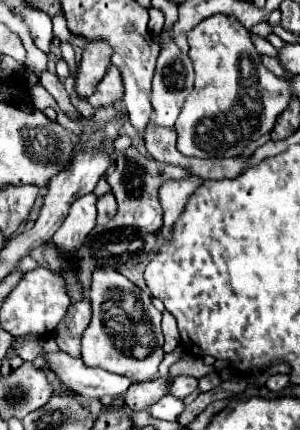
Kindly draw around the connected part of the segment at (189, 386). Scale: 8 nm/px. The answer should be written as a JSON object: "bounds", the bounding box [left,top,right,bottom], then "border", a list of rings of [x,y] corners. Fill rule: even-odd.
{"bounds":[170,375,198,399],"border":[[[180,375],[180,377],[174,379],[172,389],[170,389],[170,395],[178,397],[178,399],[184,399],[184,397],[188,397],[196,387],[198,387],[198,381],[196,381],[194,377],[184,377],[184,375]]]}

